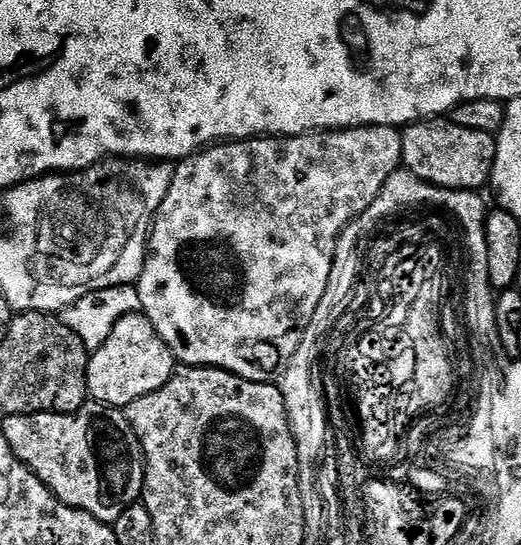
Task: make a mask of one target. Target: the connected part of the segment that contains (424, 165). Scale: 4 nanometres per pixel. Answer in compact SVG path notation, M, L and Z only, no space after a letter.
M426 120L415 122L401 130L401 161L404 169L409 170L422 182L428 182L441 189L480 191L480 186L490 181L493 176L496 137L487 132L475 132L471 128L459 128L452 120Z

